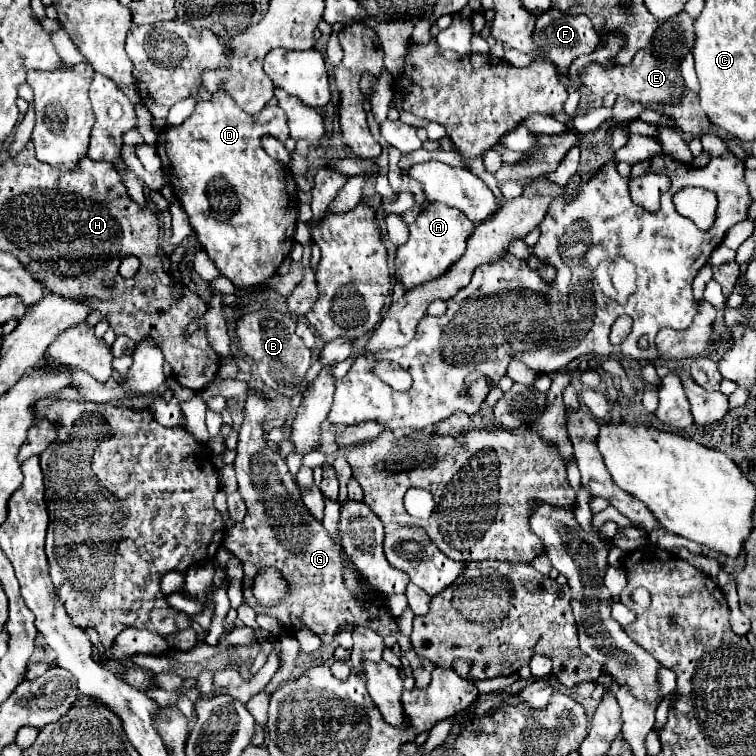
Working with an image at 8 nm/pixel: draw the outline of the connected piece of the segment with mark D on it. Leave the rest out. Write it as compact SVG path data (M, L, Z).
M216 92L208 102L198 102L194 114L186 122L180 126L168 126L166 132L160 132L156 144L156 152L162 160L162 172L168 178L178 202L184 206L196 240L206 250L218 272L226 276L238 290L260 286L277 273L282 260L292 250L298 222L296 182L284 164L264 152L262 136L266 134L282 140L288 138L284 110L278 106L266 106L260 114L250 116L242 112L228 94Z

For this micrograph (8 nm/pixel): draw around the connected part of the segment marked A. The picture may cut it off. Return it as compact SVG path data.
M432 202L418 218L410 224L410 238L406 244L396 248L396 282L406 290L424 284L428 280L438 278L446 272L466 250L466 240L472 234L472 222L468 222L466 214L456 208L444 206L440 202Z

